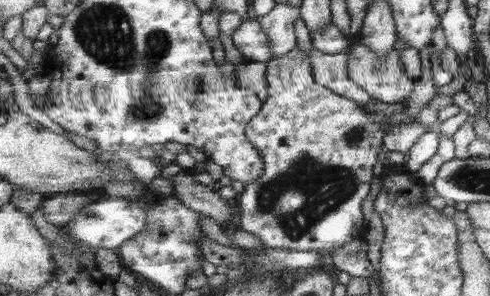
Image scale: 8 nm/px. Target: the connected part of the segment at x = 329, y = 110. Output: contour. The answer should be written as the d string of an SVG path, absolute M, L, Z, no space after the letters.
M297 45L289 54L282 57L275 57L268 62L267 76L268 76L268 99L264 102L263 108L260 110L258 116L254 118L246 126L246 135L250 139L250 143L262 154L263 162L265 163L264 173L253 182L245 184L244 191L239 194L237 205L240 210L237 227L247 233L259 237L263 242L263 249L289 249L299 251L322 251L324 254L347 247L347 244L355 241L357 237L365 234L365 214L363 214L363 200L369 196L371 192L371 184L373 184L373 168L375 164L381 159L382 149L385 148L384 142L388 130L392 126L399 126L400 124L413 124L416 117L412 117L405 110L394 113L389 116L375 114L364 110L361 105L345 98L343 95L335 94L335 91L319 84L315 73L314 66L311 62L310 56L299 45Z

